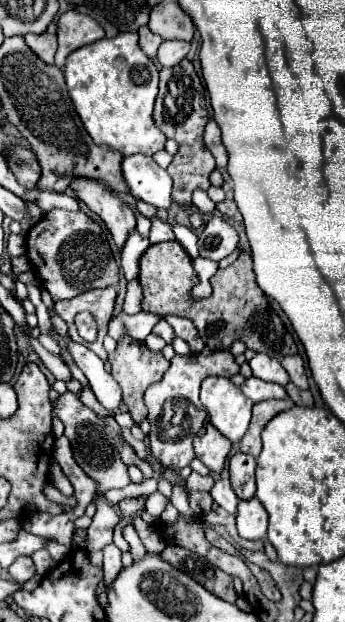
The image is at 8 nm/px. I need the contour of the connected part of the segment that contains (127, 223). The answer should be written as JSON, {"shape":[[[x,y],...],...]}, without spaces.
{"shape":[[[74,178],[70,188],[80,202],[84,202],[104,220],[114,242],[118,244],[118,248],[122,248],[128,238],[128,232],[136,228],[136,218],[128,204],[124,204],[102,182],[92,182],[90,178]]]}

